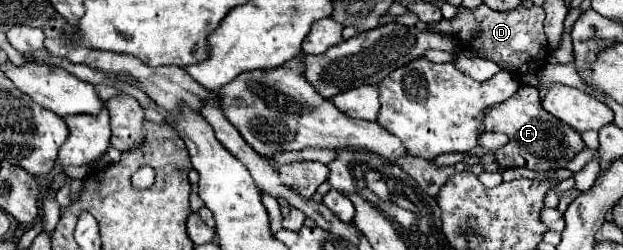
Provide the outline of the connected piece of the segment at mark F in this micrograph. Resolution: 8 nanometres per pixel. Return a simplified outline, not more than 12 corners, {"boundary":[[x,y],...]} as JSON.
{"boundary":[[538,89],[486,109],[480,129],[508,135],[498,165],[556,171],[582,135],[542,109]]}

